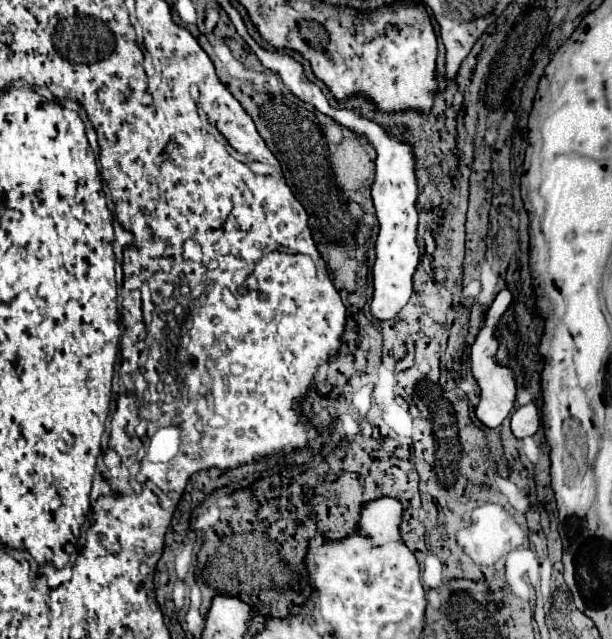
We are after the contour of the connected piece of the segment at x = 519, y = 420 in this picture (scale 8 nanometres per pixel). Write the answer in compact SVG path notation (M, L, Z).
M531 400L529 404L517 408L511 414L511 430L515 438L527 438L533 436L541 426L541 416L539 416L539 406L537 400Z

